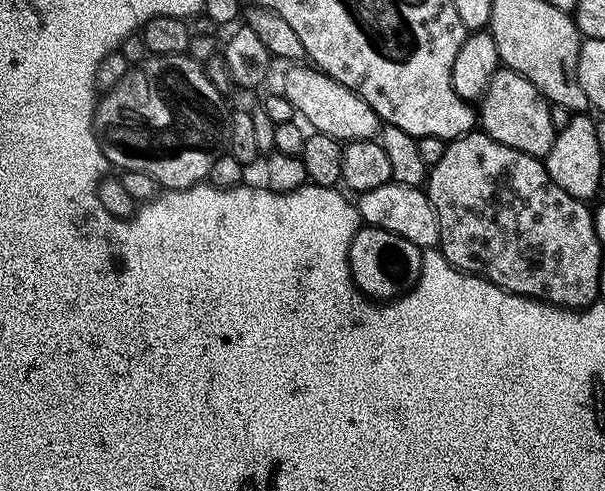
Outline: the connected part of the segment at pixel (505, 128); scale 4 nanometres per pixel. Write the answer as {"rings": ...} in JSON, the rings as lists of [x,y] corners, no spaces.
{"rings":[[[499,69],[491,81],[485,98],[480,100],[479,123],[485,134],[491,136],[495,141],[499,141],[503,145],[511,145],[511,149],[519,149],[528,155],[544,157],[553,148],[555,132],[552,127],[551,111],[549,100],[542,95],[541,90],[534,83],[527,81],[527,77],[508,69]]]}

